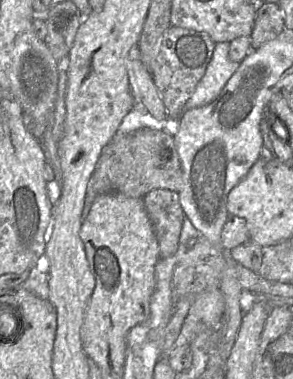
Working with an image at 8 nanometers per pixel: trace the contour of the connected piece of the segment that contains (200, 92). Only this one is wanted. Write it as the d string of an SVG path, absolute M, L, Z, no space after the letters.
M228 42L215 43L213 55L206 71L197 84L193 95L186 102L183 112L205 106L214 101L220 94L239 66L238 63L230 60L229 49Z

